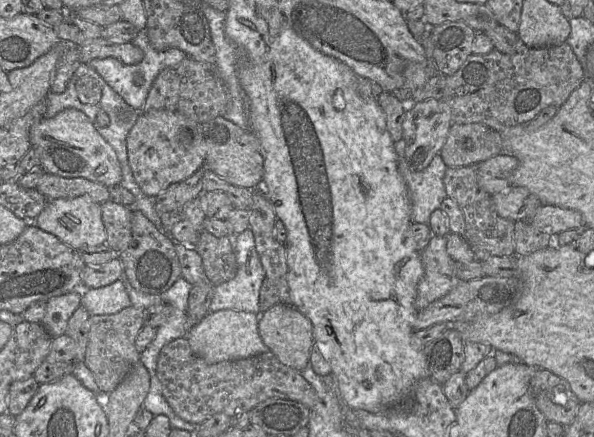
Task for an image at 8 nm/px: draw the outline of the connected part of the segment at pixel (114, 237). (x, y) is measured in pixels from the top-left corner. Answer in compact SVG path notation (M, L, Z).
M111 200L101 203L102 221L107 235L106 245L116 255L127 249L132 241L131 213L123 204Z

